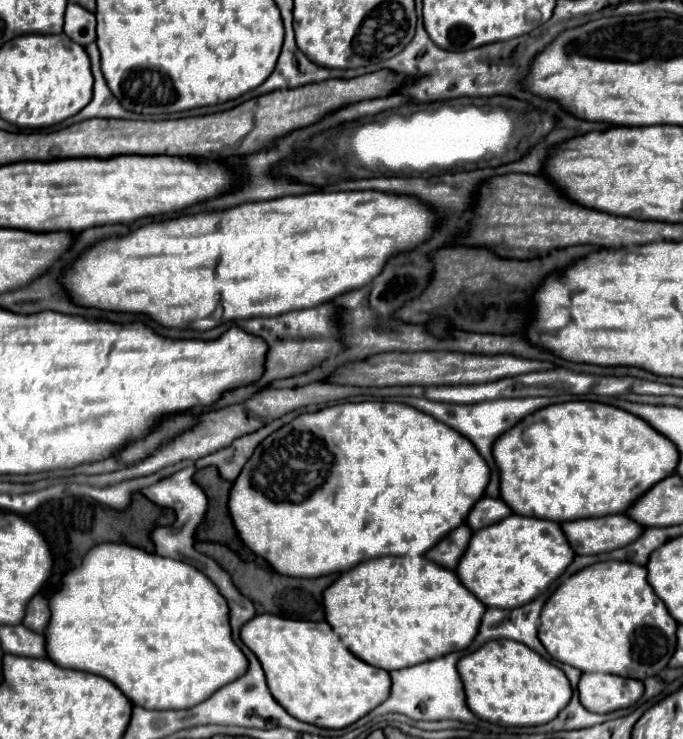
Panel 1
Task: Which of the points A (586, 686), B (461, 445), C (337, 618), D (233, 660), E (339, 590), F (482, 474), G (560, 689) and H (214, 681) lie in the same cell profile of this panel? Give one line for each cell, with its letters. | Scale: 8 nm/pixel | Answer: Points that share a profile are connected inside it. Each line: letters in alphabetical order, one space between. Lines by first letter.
A
B F
C E
D H
G

